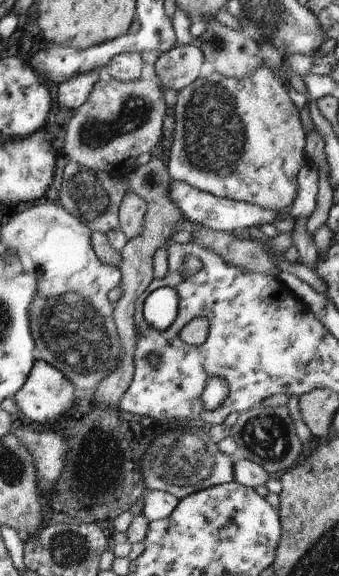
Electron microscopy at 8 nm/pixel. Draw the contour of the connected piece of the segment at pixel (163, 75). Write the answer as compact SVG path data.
M175 45L155 63L160 86L180 91L200 77L205 57L197 45Z

